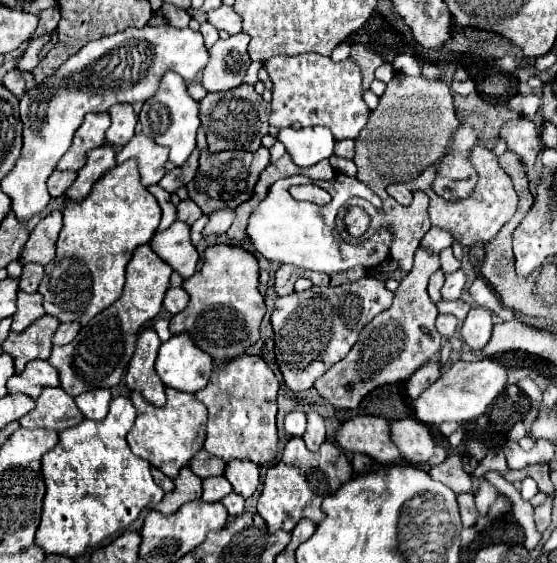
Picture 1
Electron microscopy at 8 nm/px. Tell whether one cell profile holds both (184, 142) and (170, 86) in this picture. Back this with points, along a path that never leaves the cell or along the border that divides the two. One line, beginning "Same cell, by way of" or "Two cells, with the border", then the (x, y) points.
Same cell, by way of (178, 113)

